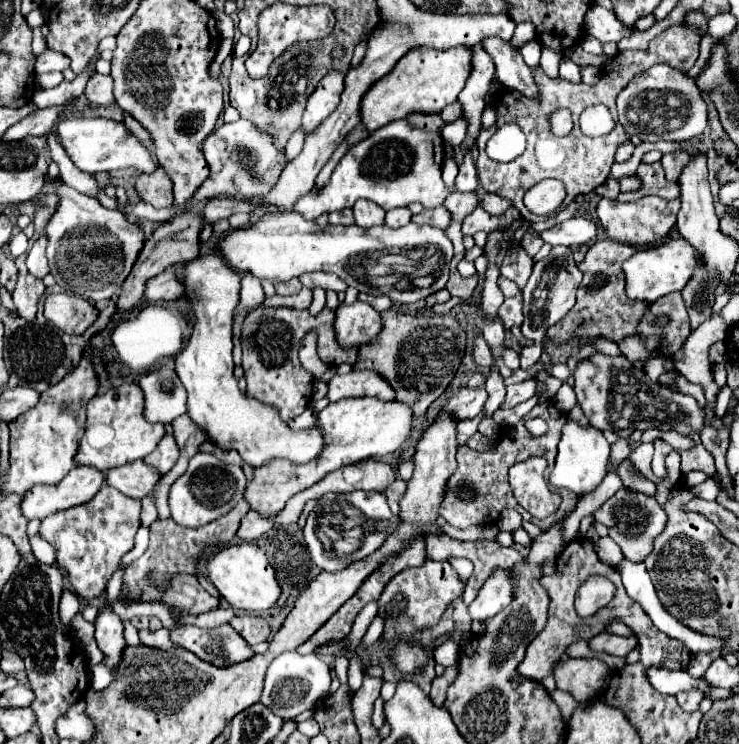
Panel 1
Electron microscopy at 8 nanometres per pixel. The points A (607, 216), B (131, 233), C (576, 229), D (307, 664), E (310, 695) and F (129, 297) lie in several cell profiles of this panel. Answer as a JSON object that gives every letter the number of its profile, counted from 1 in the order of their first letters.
{"A":1,"B":2,"C":3,"D":4,"E":4,"F":5}

